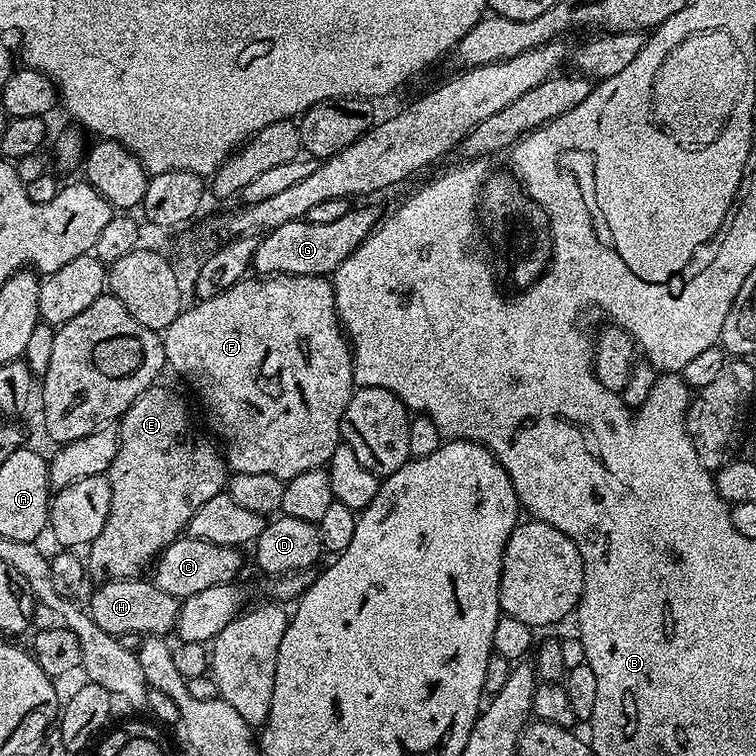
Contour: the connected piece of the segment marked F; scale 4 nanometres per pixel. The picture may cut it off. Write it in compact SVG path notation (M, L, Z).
M265 276L255 279L245 278L216 297L196 302L193 308L185 307L180 316L174 318L174 322L170 322L170 326L162 333L164 359L169 369L173 368L178 375L185 376L196 387L196 392L208 411L208 420L212 423L213 430L220 435L222 455L229 469L242 474L274 474L278 479L287 482L298 474L306 474L306 470L324 468L336 447L342 442L342 414L354 391L352 350L348 337L340 326L340 319L336 317L331 279L322 276Z

